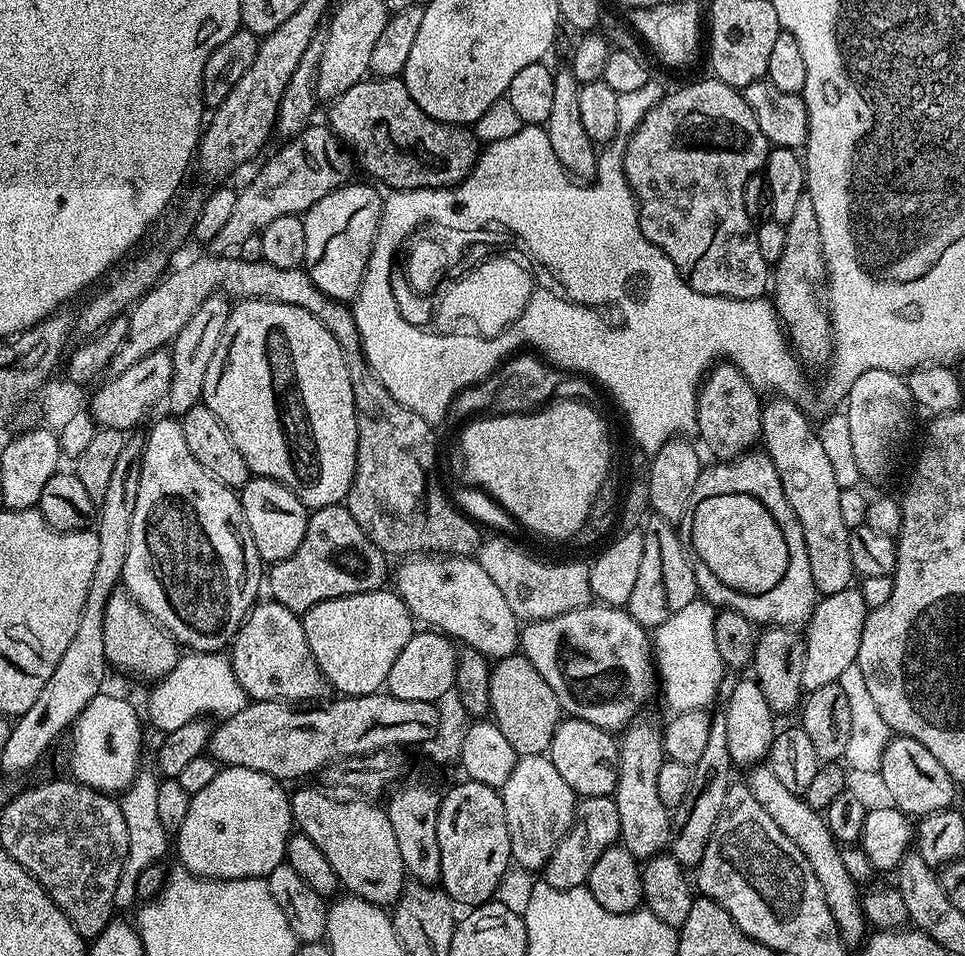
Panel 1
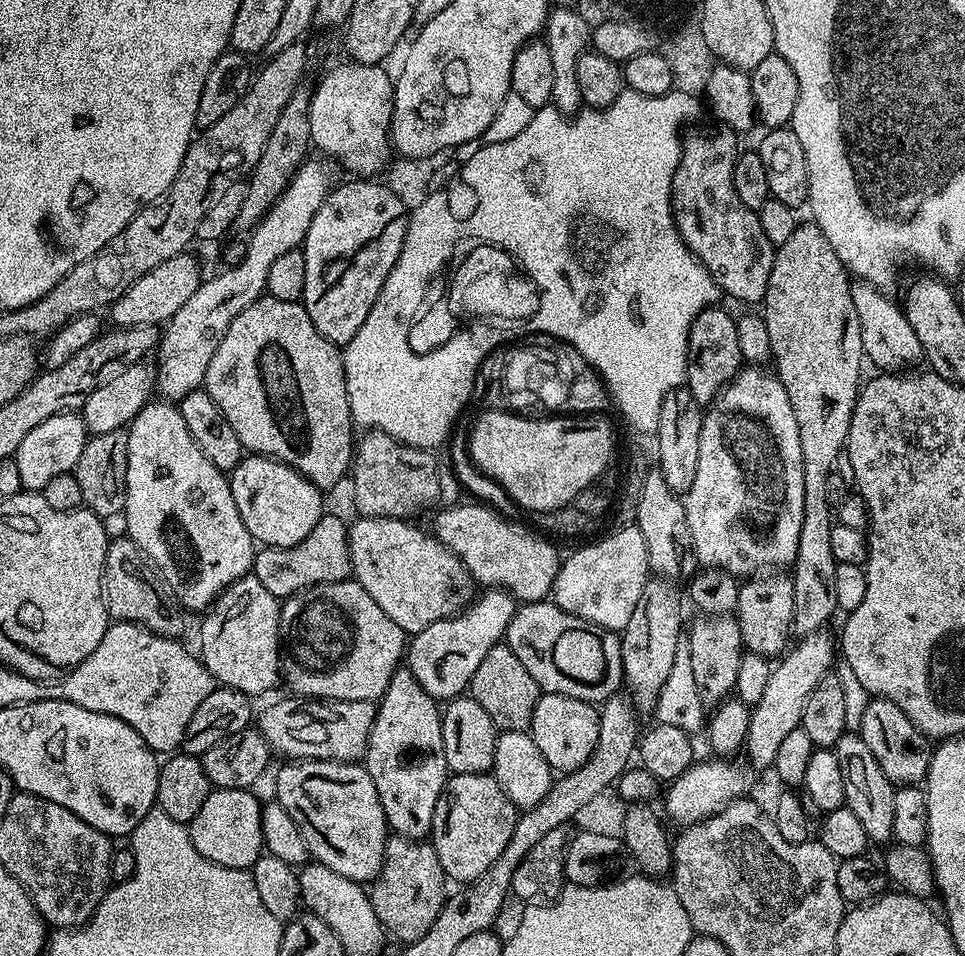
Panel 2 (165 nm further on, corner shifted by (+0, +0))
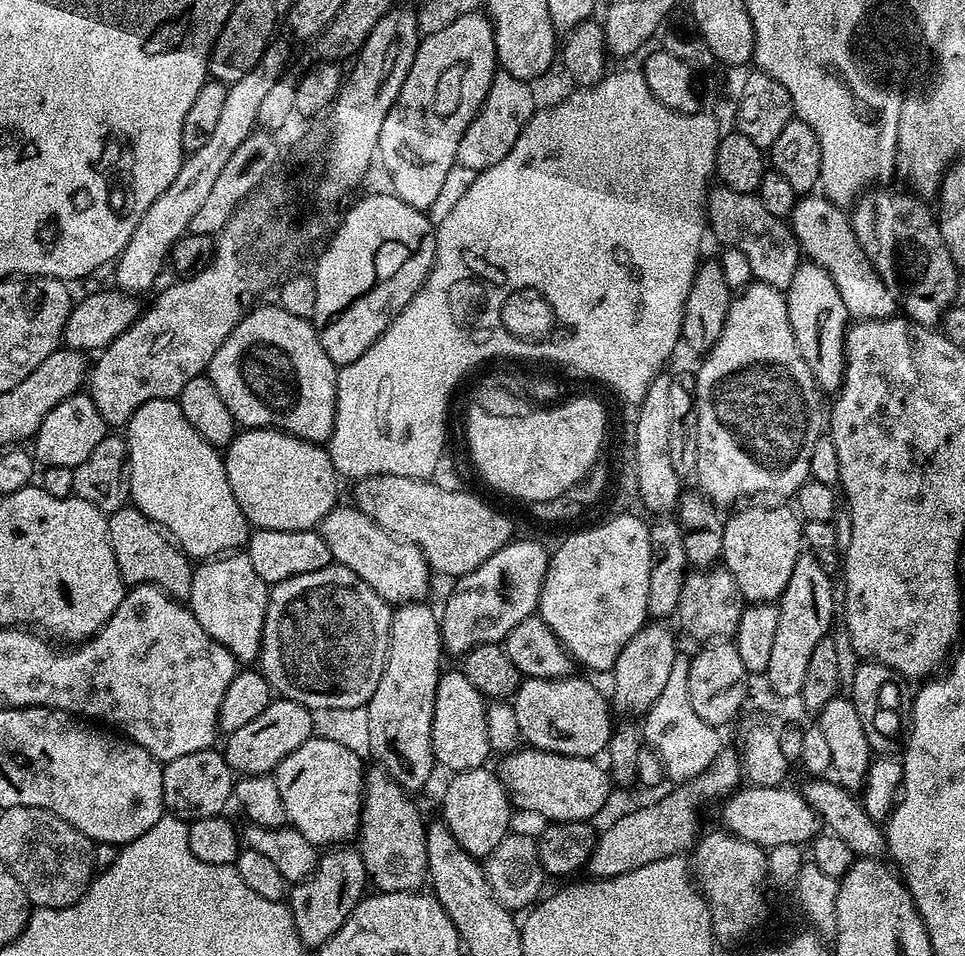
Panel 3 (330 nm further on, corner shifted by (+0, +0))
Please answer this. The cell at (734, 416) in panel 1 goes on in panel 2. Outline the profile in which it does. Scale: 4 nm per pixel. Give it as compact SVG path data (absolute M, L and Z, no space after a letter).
M720 307L703 308L698 318L694 318L688 335L688 365L684 384L701 406L711 404L713 398L739 374L745 363L742 350L738 350L736 316Z

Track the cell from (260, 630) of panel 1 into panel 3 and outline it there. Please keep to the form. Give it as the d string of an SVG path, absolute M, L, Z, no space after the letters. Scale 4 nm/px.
M236 550L195 565L186 604L194 618L198 618L198 626L202 626L214 642L226 646L237 662L255 661L260 655L269 591L269 584L258 578L248 555Z

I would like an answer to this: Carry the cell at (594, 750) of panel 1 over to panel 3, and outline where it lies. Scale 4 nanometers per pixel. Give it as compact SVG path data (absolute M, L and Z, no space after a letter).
M576 675L559 676L557 680L521 679L510 703L514 714L518 714L521 737L531 747L567 756L596 758L607 749L608 739L612 737L613 713L605 693L603 696L590 681Z

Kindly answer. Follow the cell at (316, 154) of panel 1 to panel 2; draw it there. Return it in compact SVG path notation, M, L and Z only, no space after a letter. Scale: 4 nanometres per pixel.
M188 255L166 258L162 266L154 266L154 270L142 274L142 278L138 278L138 282L134 282L134 286L130 286L126 294L119 296L110 306L113 320L111 323L121 328L133 328L143 324L157 326L167 324L170 317L178 314L180 307L193 296L194 290L198 290L202 282L202 276L199 276L200 268L196 265L195 258Z

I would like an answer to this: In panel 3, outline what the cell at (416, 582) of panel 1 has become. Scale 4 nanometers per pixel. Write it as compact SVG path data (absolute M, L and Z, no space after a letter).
M355 506L331 508L326 518L320 521L318 531L326 546L330 546L333 561L358 574L358 578L362 578L362 582L373 588L389 606L425 599L428 583L434 579L434 573L428 567L428 559L422 554L422 550L398 536L391 536Z

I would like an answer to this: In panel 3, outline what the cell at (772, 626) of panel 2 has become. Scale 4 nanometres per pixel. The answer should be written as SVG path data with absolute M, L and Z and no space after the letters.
M764 502L745 503L740 506L745 508L737 507L737 512L725 519L720 551L723 567L738 582L738 590L749 605L779 601L802 553L801 517L791 507L783 508L783 503L760 503Z

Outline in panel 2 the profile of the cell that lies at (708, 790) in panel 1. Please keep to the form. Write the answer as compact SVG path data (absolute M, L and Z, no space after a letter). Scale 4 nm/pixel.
M700 614L697 617L697 620L689 628L687 625L686 628L686 639L690 646L690 667L694 670L694 683L698 685L698 698L702 698L705 709L711 710L735 693L738 682L738 666L744 661L746 649L738 622L731 615L705 616Z

